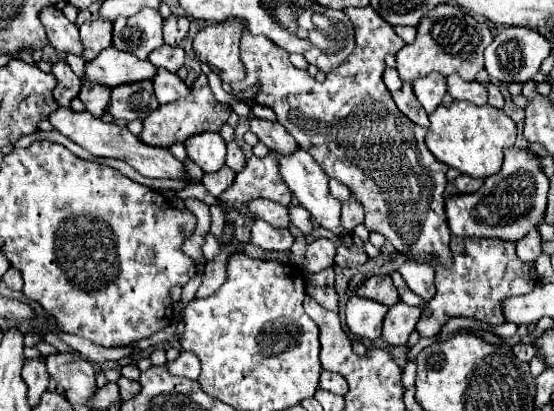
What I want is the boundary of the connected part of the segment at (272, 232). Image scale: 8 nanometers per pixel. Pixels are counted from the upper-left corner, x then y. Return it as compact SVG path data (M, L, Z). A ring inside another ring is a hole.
M257 219L251 229L251 243L265 249L265 251L285 251L289 253L291 245L295 243L295 237L289 229L273 227L263 219Z

